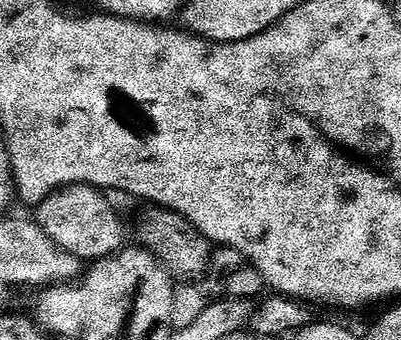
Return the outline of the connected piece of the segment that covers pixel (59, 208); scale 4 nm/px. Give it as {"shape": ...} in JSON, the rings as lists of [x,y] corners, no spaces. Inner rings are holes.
{"shape":[[[86,183],[60,187],[47,195],[43,203],[37,204],[37,225],[59,249],[67,251],[73,257],[83,261],[106,259],[123,250],[124,242],[122,243],[122,219],[105,197],[107,198],[99,188],[89,187]]]}

